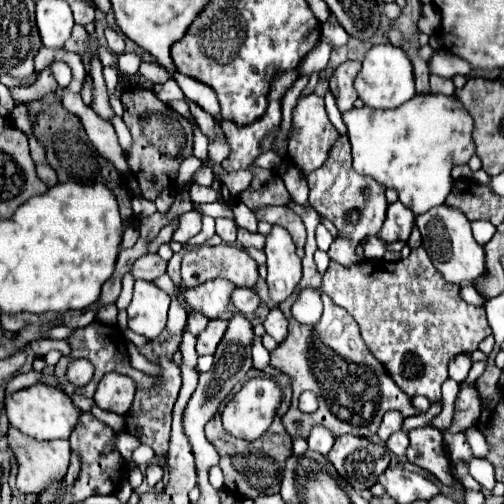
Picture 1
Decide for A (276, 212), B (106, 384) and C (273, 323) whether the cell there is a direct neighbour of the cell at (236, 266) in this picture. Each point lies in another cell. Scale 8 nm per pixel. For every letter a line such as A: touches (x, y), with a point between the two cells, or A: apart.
A: apart
B: apart
C: apart

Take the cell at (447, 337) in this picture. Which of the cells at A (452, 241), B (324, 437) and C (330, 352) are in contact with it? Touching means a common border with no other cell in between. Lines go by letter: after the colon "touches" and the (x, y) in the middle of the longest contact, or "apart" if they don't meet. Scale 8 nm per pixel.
A: touches (436, 269)
B: apart
C: touches (365, 344)

